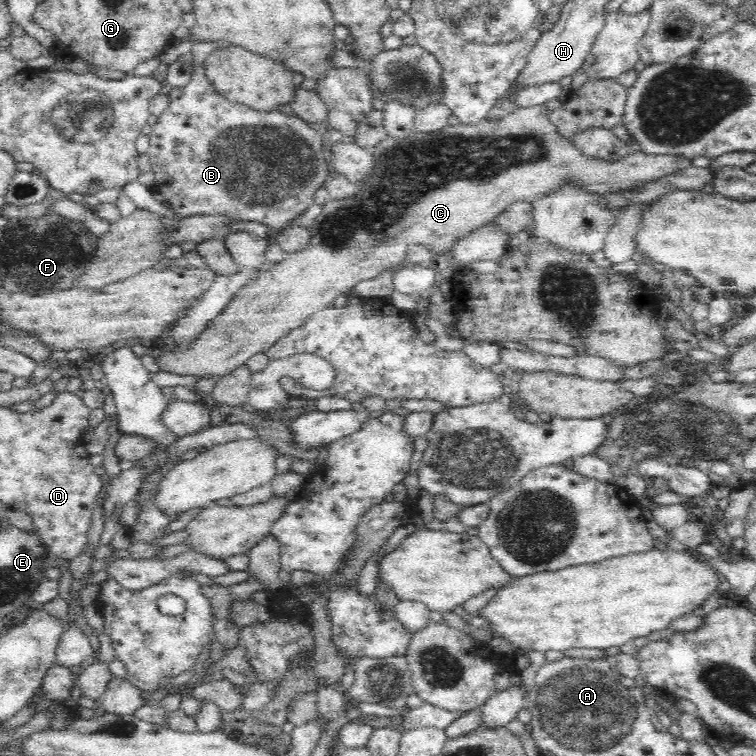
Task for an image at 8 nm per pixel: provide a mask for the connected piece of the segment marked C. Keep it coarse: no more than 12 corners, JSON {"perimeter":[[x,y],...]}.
{"perimeter":[[544,105],[388,136],[308,246],[164,371],[220,378],[569,177],[629,197],[694,167],[591,160]]}

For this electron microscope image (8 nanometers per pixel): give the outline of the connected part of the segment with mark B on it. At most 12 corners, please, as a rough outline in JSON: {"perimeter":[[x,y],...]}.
{"perimeter":[[193,66],[153,126],[154,187],[185,217],[293,226],[330,178],[299,117]]}

